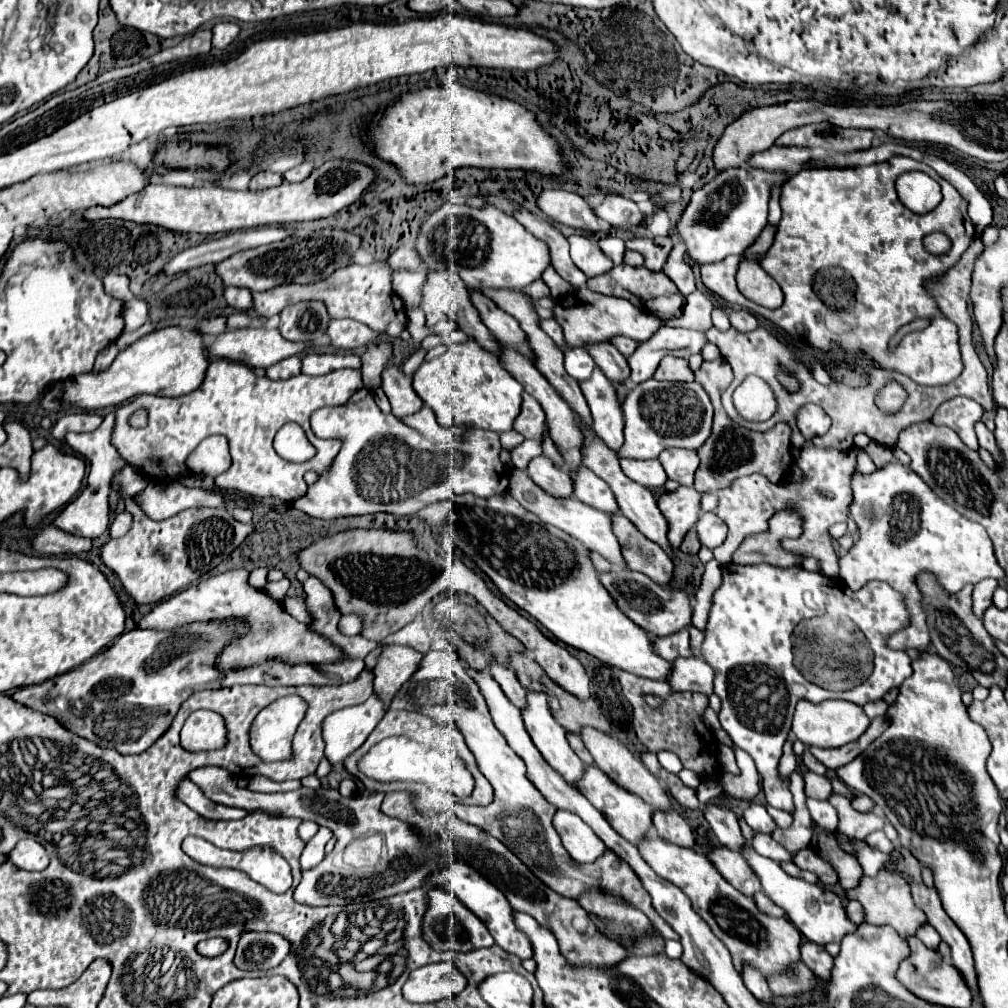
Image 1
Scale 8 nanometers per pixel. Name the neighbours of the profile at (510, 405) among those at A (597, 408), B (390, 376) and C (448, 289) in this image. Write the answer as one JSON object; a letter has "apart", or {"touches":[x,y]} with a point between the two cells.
{"A":"apart","B":{"touches":[415,390]},"C":{"touches":[482,346]}}

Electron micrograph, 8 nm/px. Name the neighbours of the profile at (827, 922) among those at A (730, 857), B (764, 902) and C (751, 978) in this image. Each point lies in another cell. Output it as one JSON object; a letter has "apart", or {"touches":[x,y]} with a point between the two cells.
{"A":{"touches":[753,870]},"B":{"touches":[774,902]},"C":"apart"}

